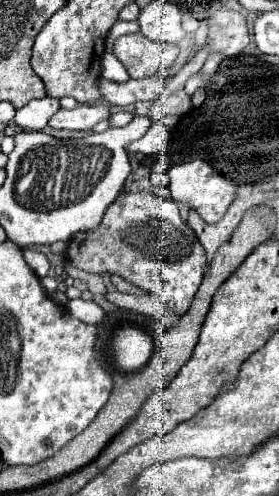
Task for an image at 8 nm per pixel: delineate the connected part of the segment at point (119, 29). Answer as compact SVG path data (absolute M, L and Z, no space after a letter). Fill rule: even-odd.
M117 20L117 22L115 22L115 26L111 28L109 36L107 36L107 42L109 42L109 44L113 44L119 36L123 36L123 34L135 34L135 32L139 32L139 24L137 24L137 22Z

